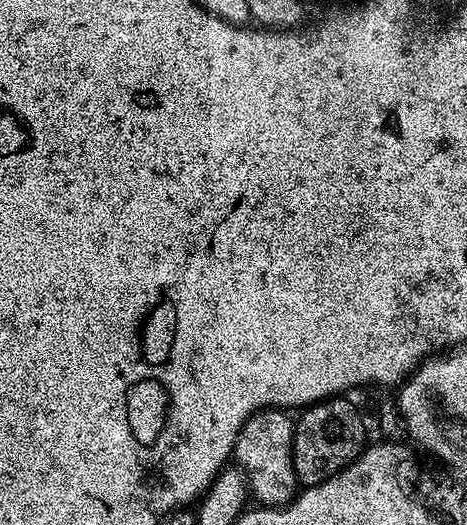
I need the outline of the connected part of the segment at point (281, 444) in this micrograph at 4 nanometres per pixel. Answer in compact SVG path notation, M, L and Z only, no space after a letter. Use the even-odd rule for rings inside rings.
M261 408L252 412L235 439L233 460L241 469L250 495L260 505L282 506L290 504L297 495L297 481L293 470L291 443L295 433L292 417L282 408Z

